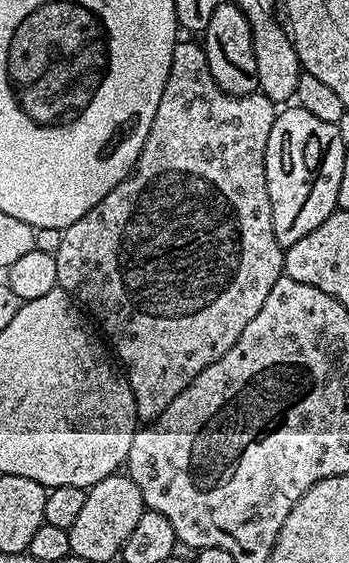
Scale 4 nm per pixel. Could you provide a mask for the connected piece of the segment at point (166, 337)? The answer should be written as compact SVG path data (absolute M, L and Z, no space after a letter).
M180 40L172 48L170 75L164 84L156 116L152 116L152 128L148 128L148 140L144 140L136 169L120 184L116 184L116 188L112 188L112 192L108 192L108 196L104 196L100 204L84 212L80 220L61 231L59 238L62 239L58 242L58 250L53 251L58 286L77 299L88 314L90 309L89 317L102 325L101 333L130 381L139 419L159 418L164 408L168 408L168 404L172 404L172 400L176 400L176 396L180 396L180 392L184 392L184 388L188 388L192 380L196 380L196 376L200 376L200 372L208 368L208 364L220 360L220 356L224 356L224 352L228 352L228 348L232 348L232 344L240 340L240 332L248 328L248 324L256 317L256 312L260 312L268 292L272 292L272 284L283 277L284 248L276 240L276 232L272 228L272 204L268 200L266 179L268 132L272 132L275 113L276 103L260 92L244 96L225 94L216 80L212 80L205 49L199 43L197 46L194 42Z

